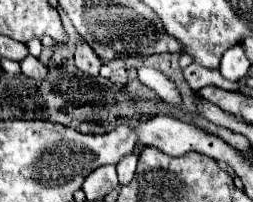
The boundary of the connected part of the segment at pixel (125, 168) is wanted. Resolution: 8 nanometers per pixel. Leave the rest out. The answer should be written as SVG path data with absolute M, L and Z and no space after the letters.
M128 155L128 157L124 157L124 159L116 165L120 185L128 185L128 183L132 181L134 171L136 171L136 163L138 163L138 157L136 157L136 155Z

